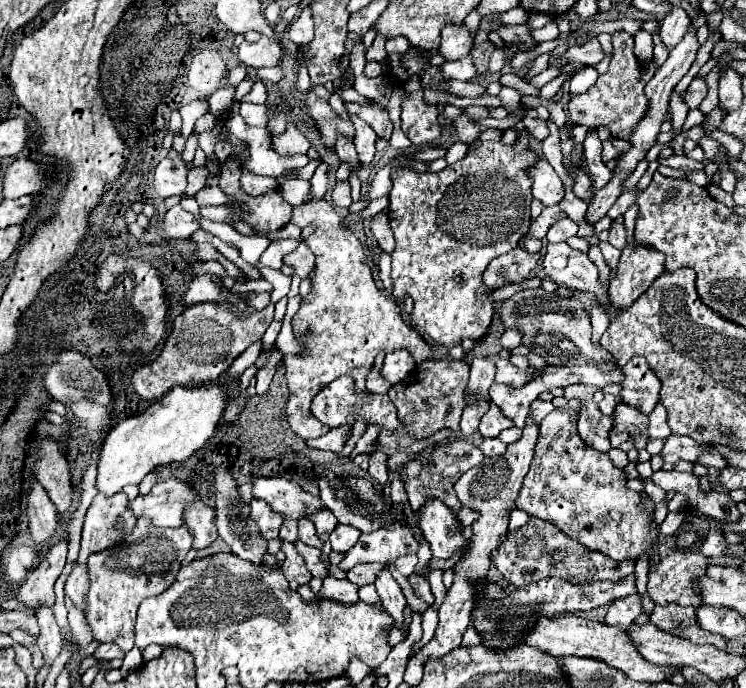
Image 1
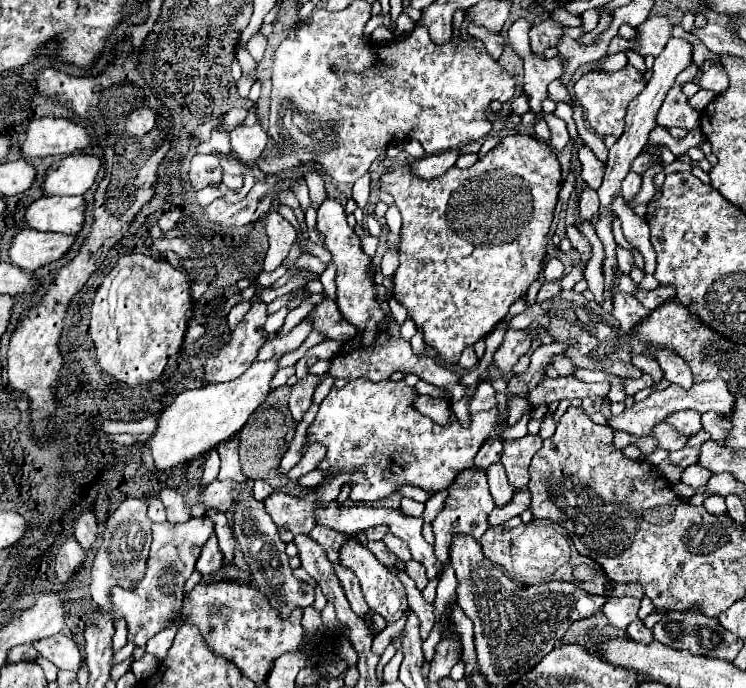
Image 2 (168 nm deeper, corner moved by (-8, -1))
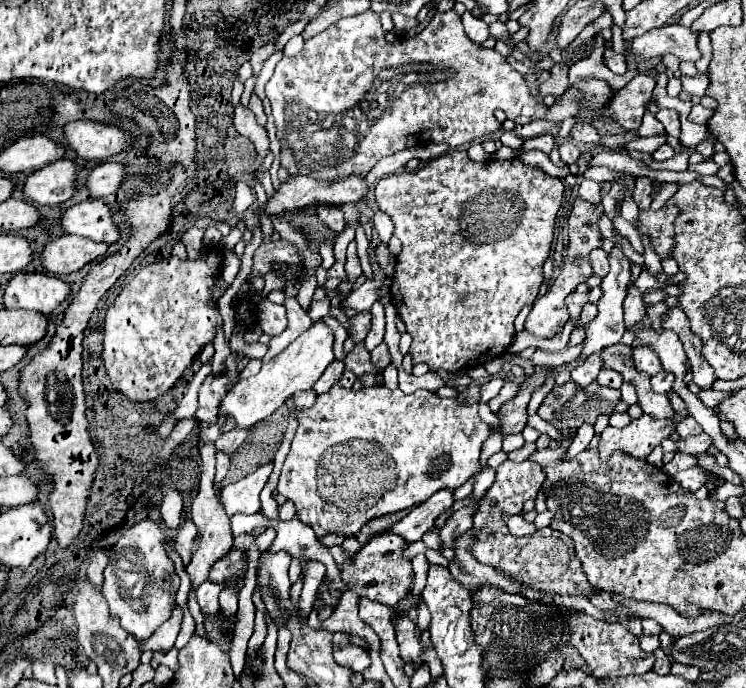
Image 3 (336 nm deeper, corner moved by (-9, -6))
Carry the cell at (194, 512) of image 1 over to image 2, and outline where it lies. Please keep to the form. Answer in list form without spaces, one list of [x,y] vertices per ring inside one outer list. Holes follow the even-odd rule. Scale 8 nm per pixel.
[[[213,534],[213,536],[207,540],[205,548],[201,550],[201,556],[199,556],[199,560],[197,560],[195,570],[201,572],[203,576],[207,576],[207,574],[215,572],[215,570],[221,566],[221,560],[223,560],[223,554],[221,554],[221,550],[219,550],[217,536]]]

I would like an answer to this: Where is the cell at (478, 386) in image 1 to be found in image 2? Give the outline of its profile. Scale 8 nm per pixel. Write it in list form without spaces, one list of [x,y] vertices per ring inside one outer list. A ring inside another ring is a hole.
[[[509,330],[503,338],[503,344],[493,354],[493,368],[501,374],[511,372],[515,362],[529,350],[531,338],[533,336],[525,330]]]

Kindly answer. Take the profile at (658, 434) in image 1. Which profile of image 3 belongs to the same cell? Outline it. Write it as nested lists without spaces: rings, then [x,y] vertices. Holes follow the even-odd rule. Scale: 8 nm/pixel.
[[[686,417],[684,421],[680,421],[676,425],[676,431],[678,431],[680,437],[692,437],[692,435],[700,435],[702,433],[702,427],[692,417]]]

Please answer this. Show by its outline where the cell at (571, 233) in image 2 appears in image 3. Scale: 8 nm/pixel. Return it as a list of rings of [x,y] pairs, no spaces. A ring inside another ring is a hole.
[[[596,249],[594,253],[590,253],[590,261],[594,265],[594,273],[598,277],[606,277],[606,273],[610,271],[610,263],[608,263],[608,255],[604,249]]]

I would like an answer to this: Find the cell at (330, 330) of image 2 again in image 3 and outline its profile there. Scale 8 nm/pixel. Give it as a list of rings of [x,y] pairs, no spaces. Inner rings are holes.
[[[362,311],[362,313],[358,313],[354,319],[350,319],[352,321],[352,327],[354,327],[354,331],[352,331],[352,339],[356,341],[356,343],[360,343],[360,341],[364,341],[366,339],[366,335],[368,335],[368,331],[370,331],[370,325],[372,325],[372,313],[370,311]]]

